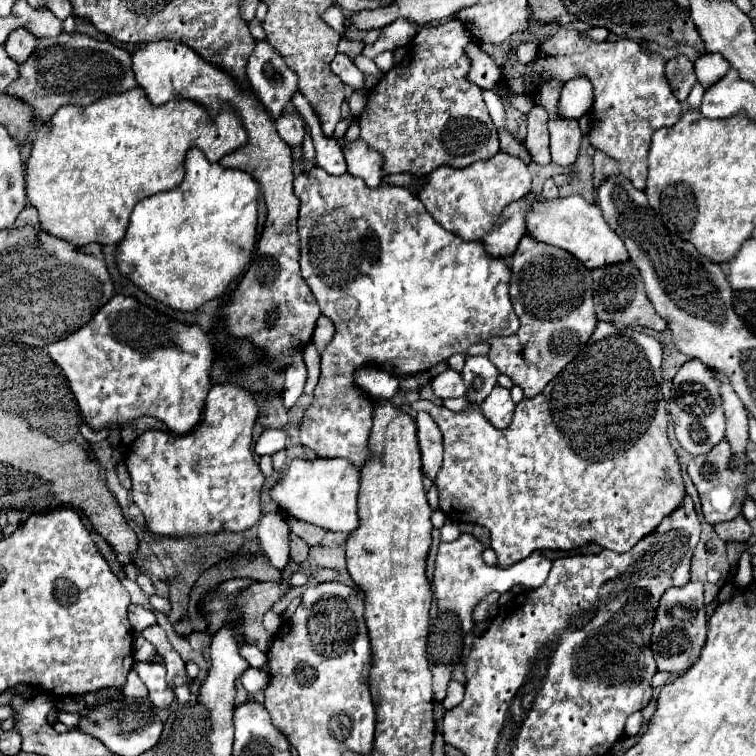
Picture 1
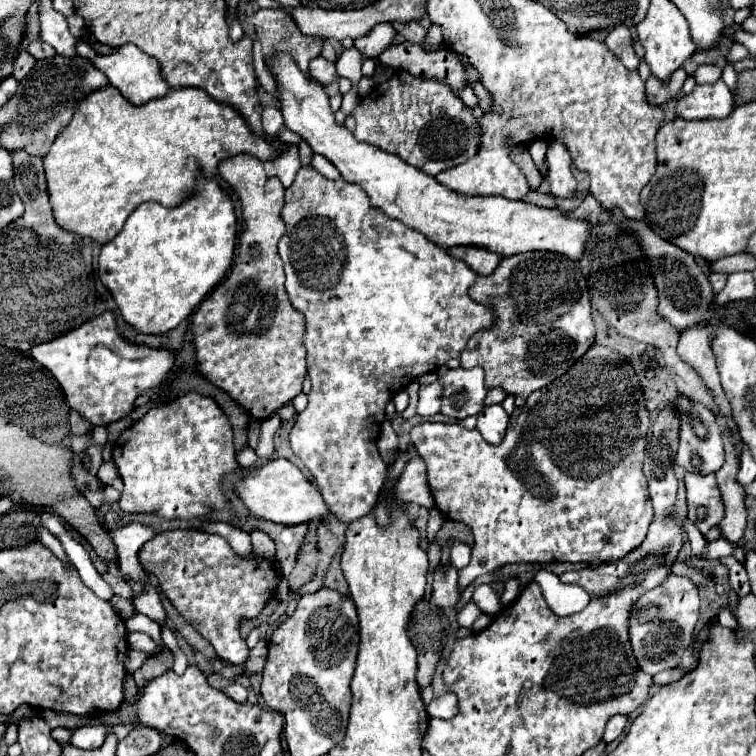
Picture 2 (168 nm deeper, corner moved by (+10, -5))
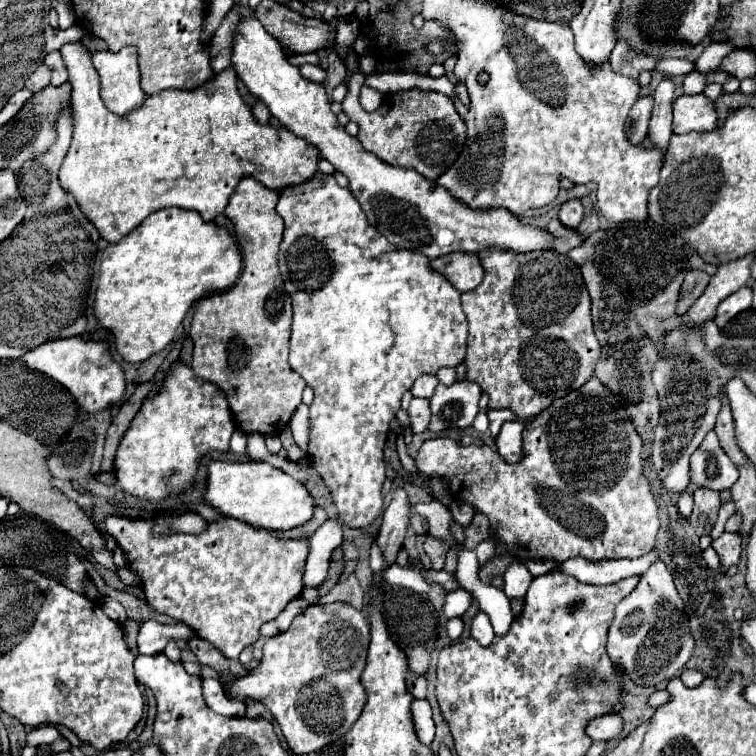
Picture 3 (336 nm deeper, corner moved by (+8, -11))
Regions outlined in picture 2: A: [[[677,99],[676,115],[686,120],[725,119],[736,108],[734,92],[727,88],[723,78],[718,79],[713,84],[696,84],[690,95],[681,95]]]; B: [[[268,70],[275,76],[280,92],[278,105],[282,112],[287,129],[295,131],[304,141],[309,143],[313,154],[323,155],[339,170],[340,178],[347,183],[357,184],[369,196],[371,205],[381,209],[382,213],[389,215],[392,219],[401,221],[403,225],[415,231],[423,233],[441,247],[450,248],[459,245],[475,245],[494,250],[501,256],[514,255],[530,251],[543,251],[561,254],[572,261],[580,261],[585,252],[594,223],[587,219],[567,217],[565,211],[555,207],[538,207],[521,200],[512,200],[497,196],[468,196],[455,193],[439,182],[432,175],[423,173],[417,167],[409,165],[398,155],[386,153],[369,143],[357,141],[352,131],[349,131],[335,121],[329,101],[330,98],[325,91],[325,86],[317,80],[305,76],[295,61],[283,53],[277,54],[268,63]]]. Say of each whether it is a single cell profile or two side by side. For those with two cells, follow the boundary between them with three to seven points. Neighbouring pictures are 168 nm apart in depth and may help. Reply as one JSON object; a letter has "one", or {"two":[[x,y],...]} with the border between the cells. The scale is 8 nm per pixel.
{"A":"one","B":"one"}

